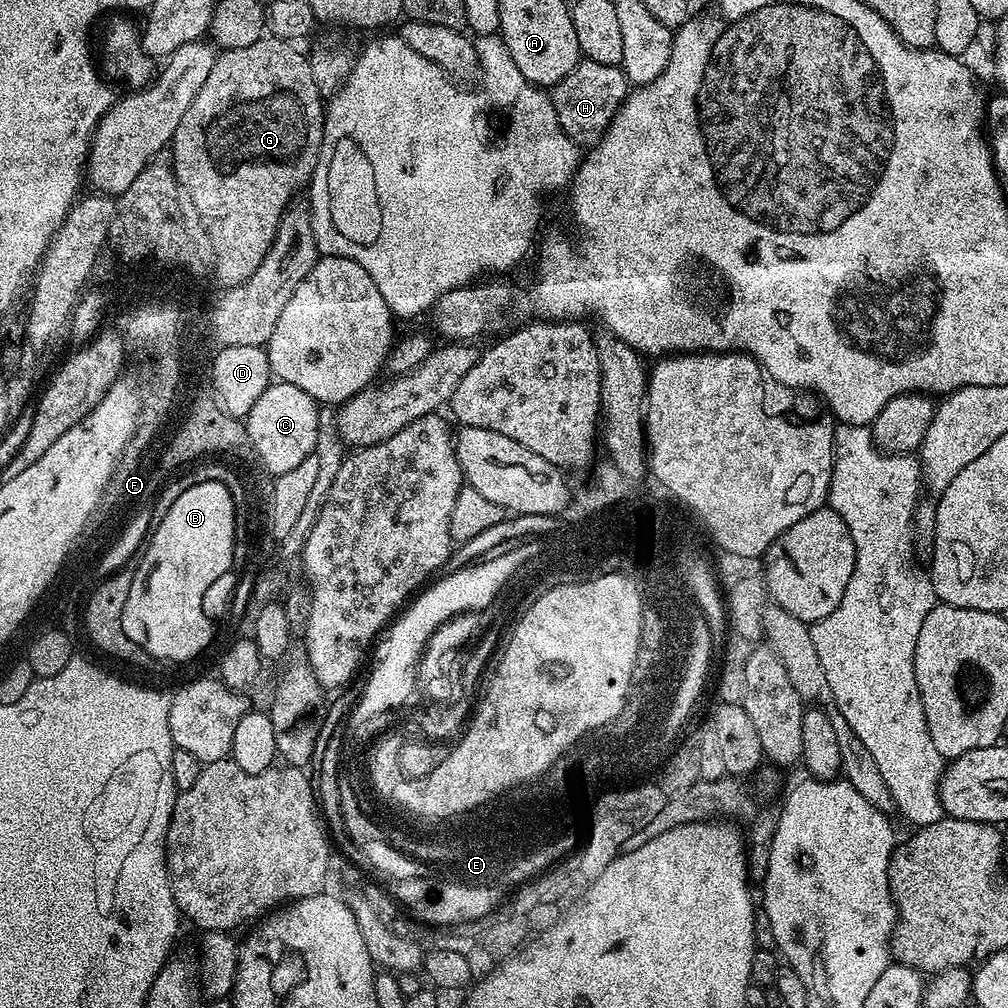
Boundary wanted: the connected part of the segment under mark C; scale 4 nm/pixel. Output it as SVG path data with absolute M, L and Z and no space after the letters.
M279 382L268 385L246 418L249 440L265 471L273 477L281 476L286 474L286 470L294 470L302 458L315 453L320 413L321 409L310 398L310 394L306 394L306 390L298 390L298 386Z

